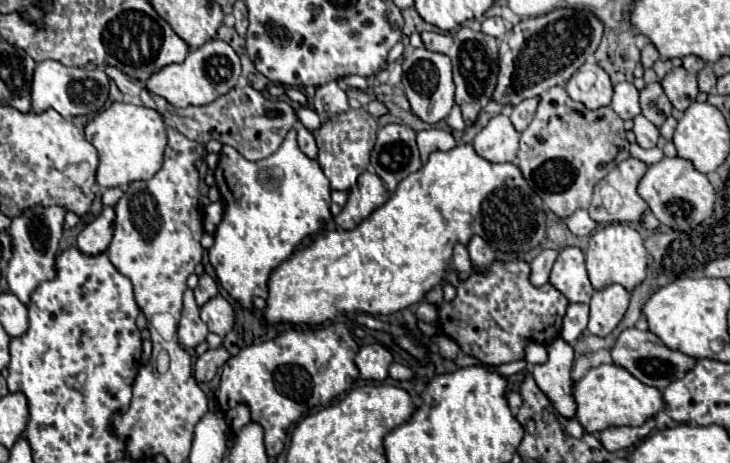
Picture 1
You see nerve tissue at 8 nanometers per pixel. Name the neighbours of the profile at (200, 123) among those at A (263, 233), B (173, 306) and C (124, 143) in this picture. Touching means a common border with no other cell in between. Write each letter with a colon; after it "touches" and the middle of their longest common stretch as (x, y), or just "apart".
A: touches (257, 159)
B: touches (185, 135)
C: touches (156, 111)

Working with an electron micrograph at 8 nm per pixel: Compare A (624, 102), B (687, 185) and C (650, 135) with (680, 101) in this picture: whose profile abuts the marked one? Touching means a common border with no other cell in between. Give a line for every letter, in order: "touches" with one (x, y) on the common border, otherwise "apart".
A: apart
B: apart
C: apart

